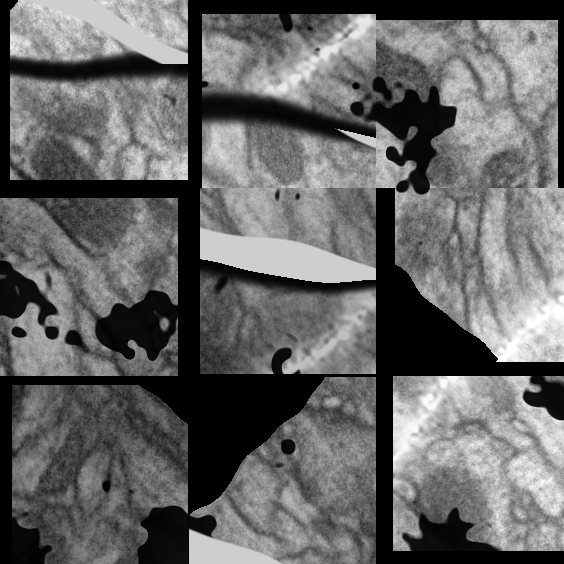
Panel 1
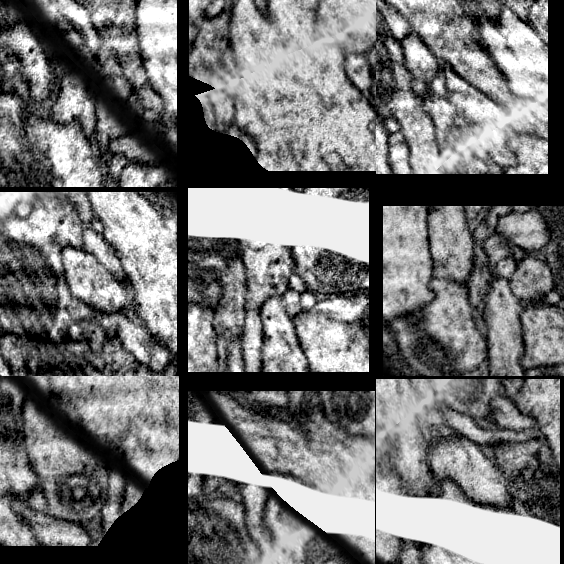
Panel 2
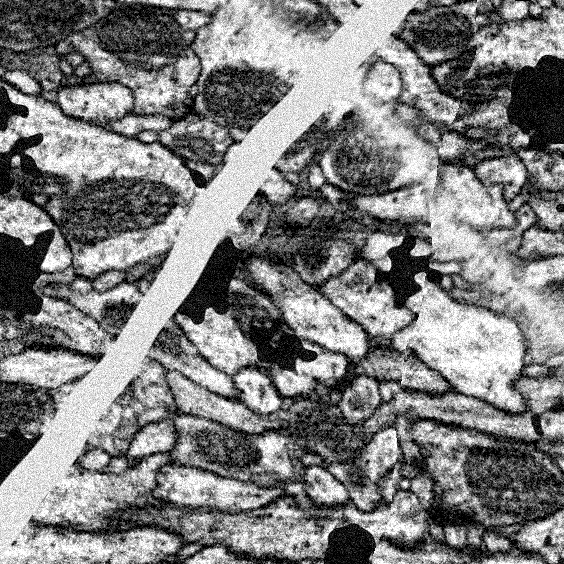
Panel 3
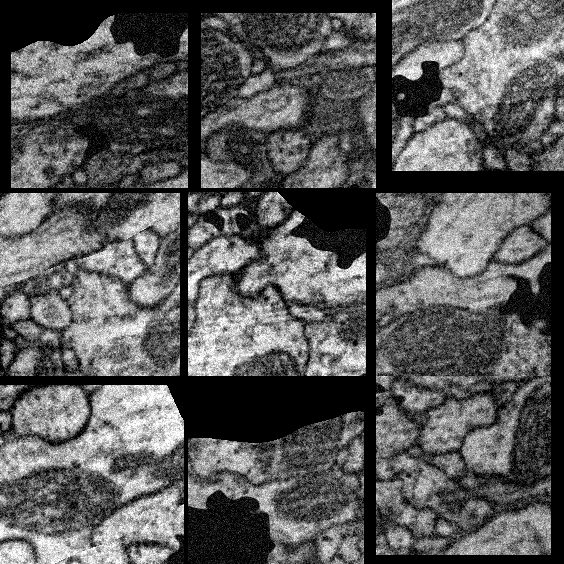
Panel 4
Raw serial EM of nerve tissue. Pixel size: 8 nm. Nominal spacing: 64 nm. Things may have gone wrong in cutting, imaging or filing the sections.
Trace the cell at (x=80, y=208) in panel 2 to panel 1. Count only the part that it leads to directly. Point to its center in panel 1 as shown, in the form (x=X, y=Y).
(x=478, y=393)

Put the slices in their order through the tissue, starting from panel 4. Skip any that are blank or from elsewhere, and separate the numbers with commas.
4, 1, 3, 2

